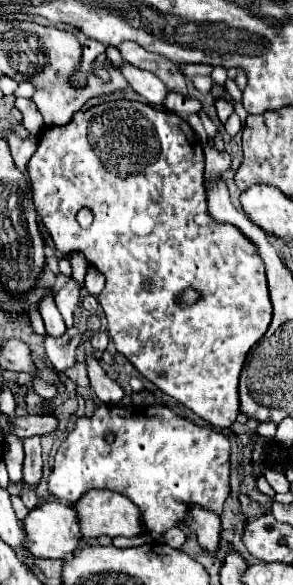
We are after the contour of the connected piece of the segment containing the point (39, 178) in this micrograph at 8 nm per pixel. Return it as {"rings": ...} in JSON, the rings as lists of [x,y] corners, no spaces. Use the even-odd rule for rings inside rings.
{"rings":[[[116,101],[116,103],[100,103],[88,111],[78,111],[74,115],[74,121],[70,125],[62,127],[44,127],[38,137],[38,147],[28,161],[28,179],[34,193],[34,205],[38,211],[40,223],[48,229],[54,247],[62,255],[72,255],[74,251],[82,253],[88,261],[88,265],[96,267],[104,277],[106,285],[102,293],[98,295],[98,301],[104,309],[104,315],[108,319],[108,331],[110,337],[118,349],[148,381],[152,381],[160,391],[174,397],[188,409],[192,409],[196,415],[200,415],[210,425],[224,429],[230,427],[236,421],[238,415],[238,375],[242,369],[242,363],[246,359],[246,353],[250,347],[266,333],[270,319],[272,319],[272,303],[268,295],[266,285],[266,271],[262,265],[262,257],[258,257],[258,247],[234,225],[230,223],[218,223],[210,219],[208,203],[206,203],[206,189],[204,189],[204,153],[200,137],[194,133],[194,129],[186,123],[186,119],[170,113],[170,111],[158,111],[150,105],[144,105],[140,101]],[[88,207],[94,213],[94,223],[88,229],[82,229],[76,221],[76,213]],[[184,289],[196,289],[200,293],[196,303],[178,303],[178,297]]]}

